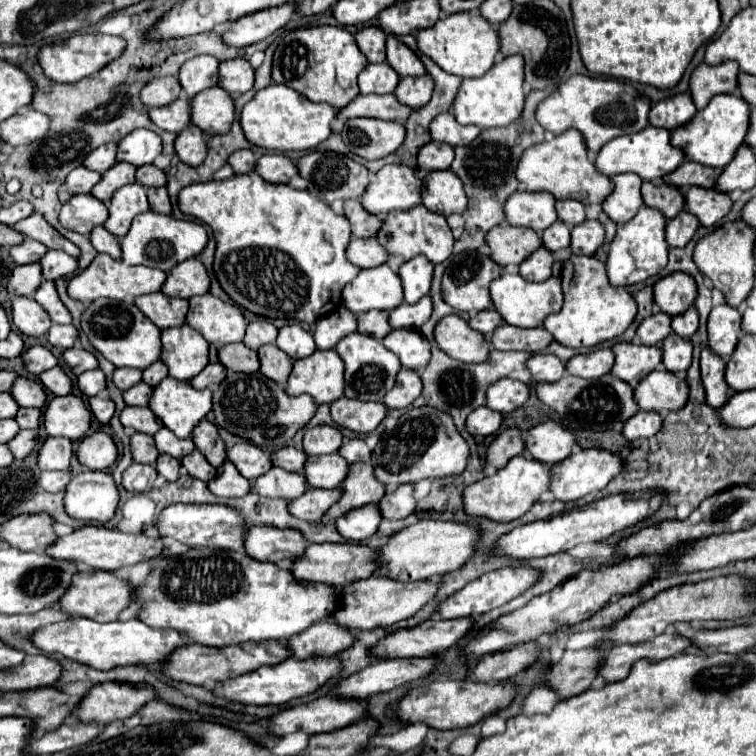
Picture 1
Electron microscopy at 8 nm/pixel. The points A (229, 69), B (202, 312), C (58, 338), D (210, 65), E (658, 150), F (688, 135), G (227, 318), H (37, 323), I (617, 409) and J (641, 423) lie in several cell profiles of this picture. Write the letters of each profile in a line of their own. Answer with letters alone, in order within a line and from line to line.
A
B G
C
D
E
F
H
I
J

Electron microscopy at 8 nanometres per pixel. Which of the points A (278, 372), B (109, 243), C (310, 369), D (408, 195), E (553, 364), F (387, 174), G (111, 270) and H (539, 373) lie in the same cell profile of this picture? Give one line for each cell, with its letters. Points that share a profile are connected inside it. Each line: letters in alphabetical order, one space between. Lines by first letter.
A
B
C
D F
E H
G

